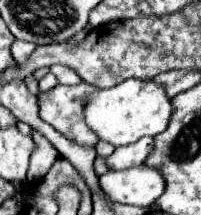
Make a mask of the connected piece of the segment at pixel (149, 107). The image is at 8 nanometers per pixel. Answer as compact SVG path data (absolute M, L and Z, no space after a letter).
M126 79L110 89L98 89L84 109L88 127L104 141L120 147L138 141L144 135L158 135L168 127L172 117L172 99L168 99L164 85L154 79Z

